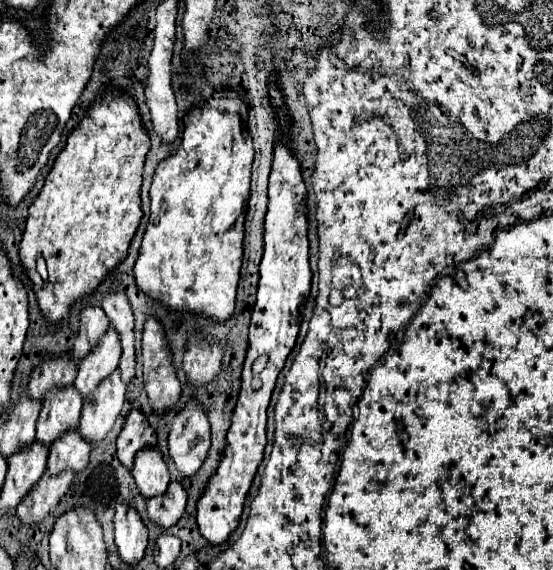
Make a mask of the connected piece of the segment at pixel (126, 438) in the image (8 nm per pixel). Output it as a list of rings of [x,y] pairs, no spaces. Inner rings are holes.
[[[130,410],[130,414],[126,416],[126,424],[116,440],[118,460],[122,462],[122,466],[126,470],[132,470],[136,452],[140,452],[142,448],[154,448],[156,444],[156,434],[148,424],[146,416],[140,410]]]

